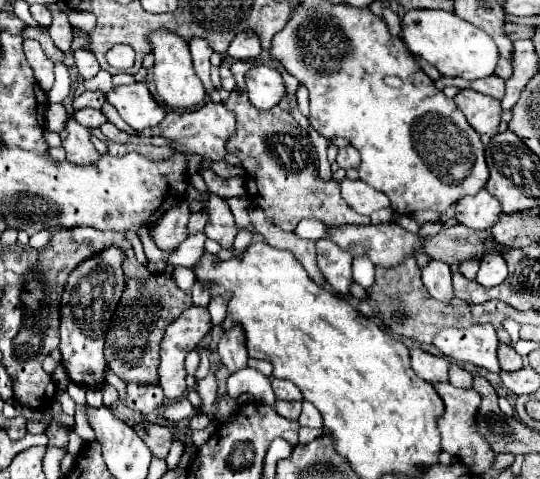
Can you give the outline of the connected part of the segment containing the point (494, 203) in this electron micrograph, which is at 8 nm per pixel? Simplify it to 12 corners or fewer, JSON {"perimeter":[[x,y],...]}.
{"perimeter":[[484,188],[454,204],[456,220],[488,230],[502,214],[500,202]]}

